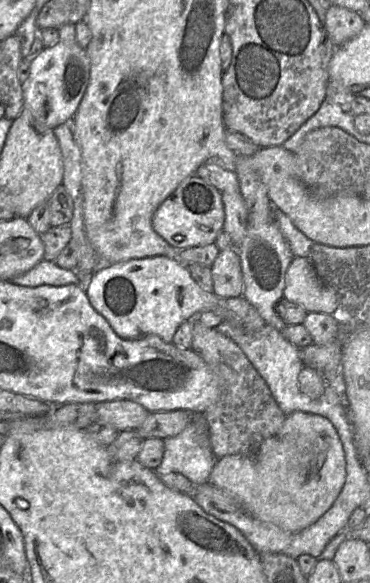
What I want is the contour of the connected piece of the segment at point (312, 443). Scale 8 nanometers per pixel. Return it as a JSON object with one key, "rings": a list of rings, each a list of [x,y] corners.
{"rings":[[[296,411],[286,416],[279,432],[264,440],[255,455],[228,455],[217,460],[209,482],[234,497],[254,519],[297,533],[315,523],[332,506],[346,481],[345,453],[332,423],[320,415]]]}

